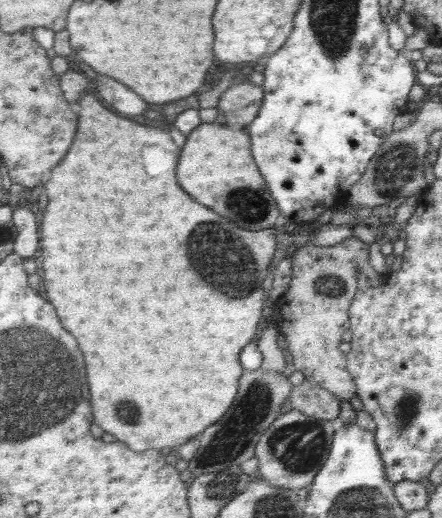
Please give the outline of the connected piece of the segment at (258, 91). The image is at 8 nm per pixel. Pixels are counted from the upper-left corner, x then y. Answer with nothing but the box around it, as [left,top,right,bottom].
[218,82,266,128]

